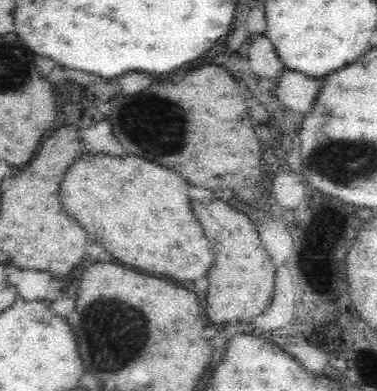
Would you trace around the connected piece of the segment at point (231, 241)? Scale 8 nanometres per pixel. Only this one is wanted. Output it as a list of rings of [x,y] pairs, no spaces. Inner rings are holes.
[[[211,197],[207,203],[190,198],[190,211],[215,249],[215,261],[207,269],[207,315],[213,323],[252,319],[267,307],[273,295],[273,265],[268,251],[252,230],[250,219],[234,210],[228,201]]]

